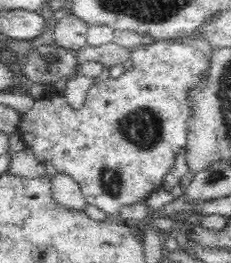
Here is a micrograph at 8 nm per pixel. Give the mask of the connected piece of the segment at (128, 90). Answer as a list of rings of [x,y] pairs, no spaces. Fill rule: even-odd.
[[[156,40],[153,44],[132,49],[132,63],[132,70],[120,73],[118,78],[104,75],[100,83],[91,87],[81,109],[73,109],[63,94],[49,92],[22,115],[17,129],[39,161],[52,164],[59,174],[71,176],[81,186],[86,203],[104,211],[110,220],[114,220],[125,205],[145,202],[163,185],[163,177],[170,173],[175,155],[187,143],[187,121],[193,115],[193,104],[189,104],[190,90],[206,83],[211,58],[193,43]],[[139,131],[145,141],[137,141]]]

